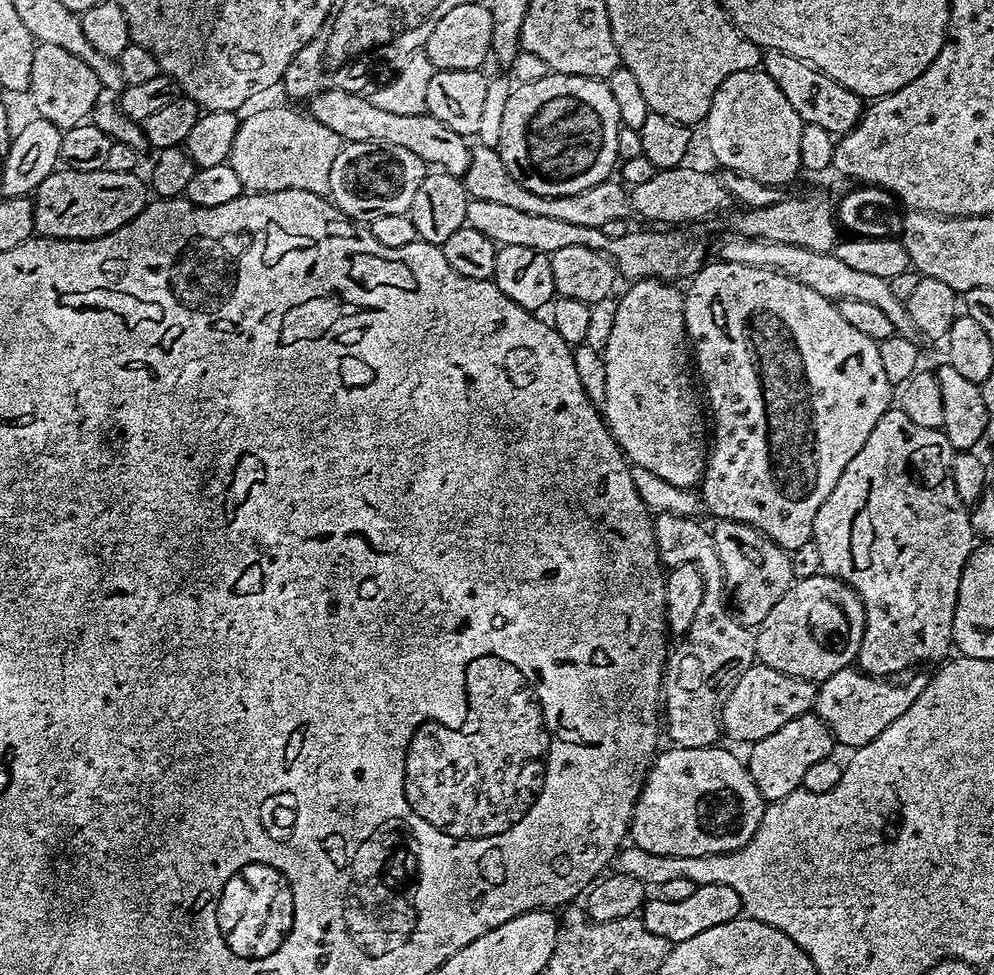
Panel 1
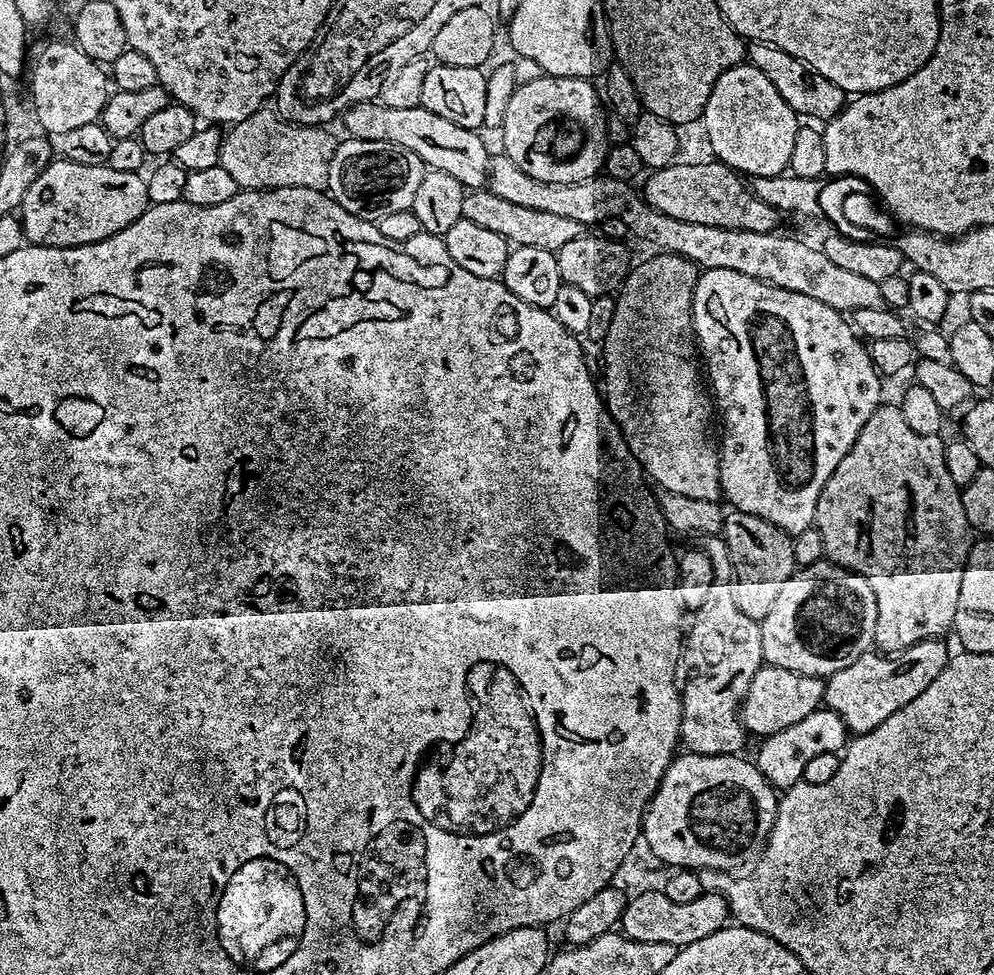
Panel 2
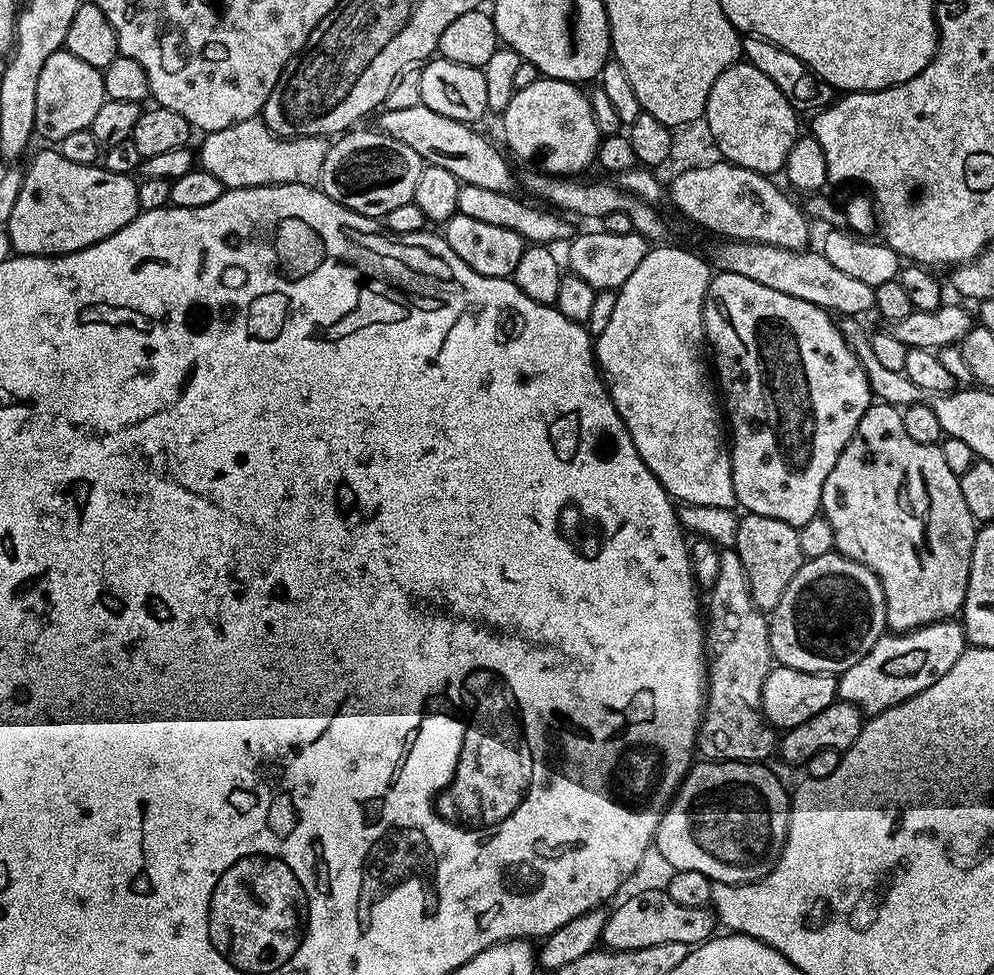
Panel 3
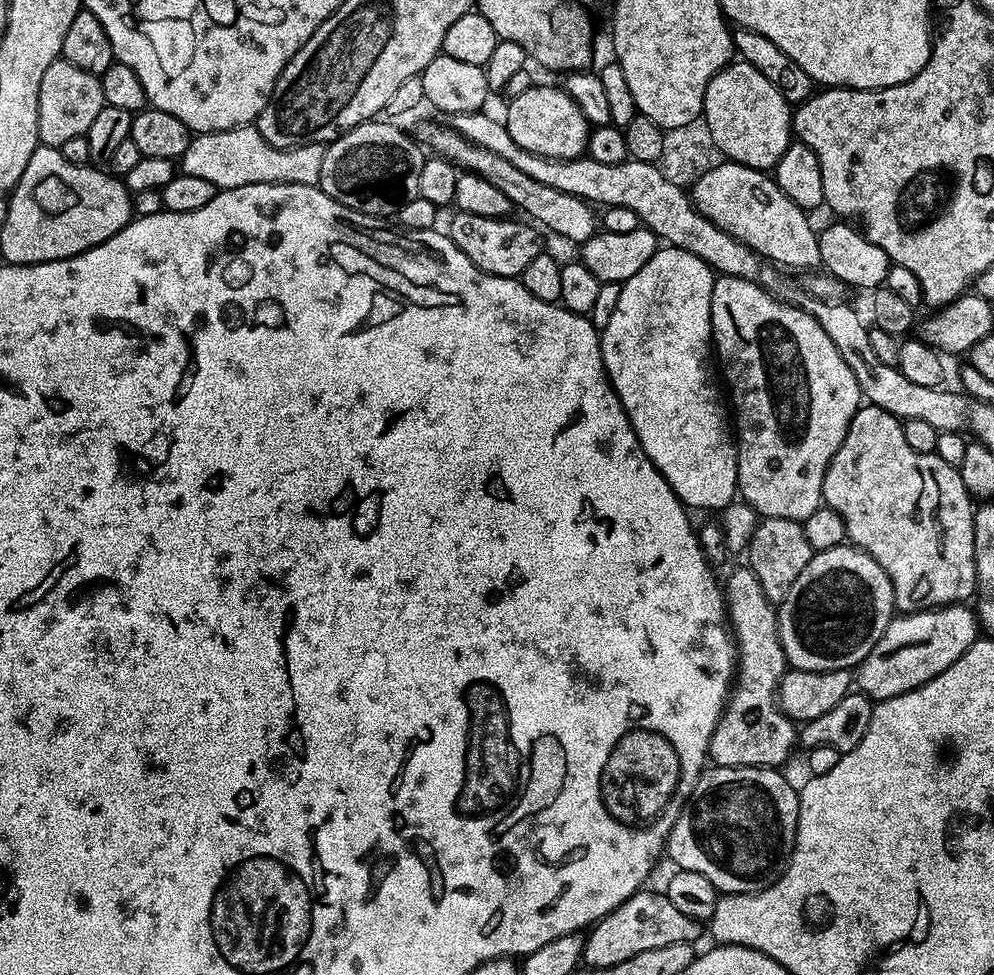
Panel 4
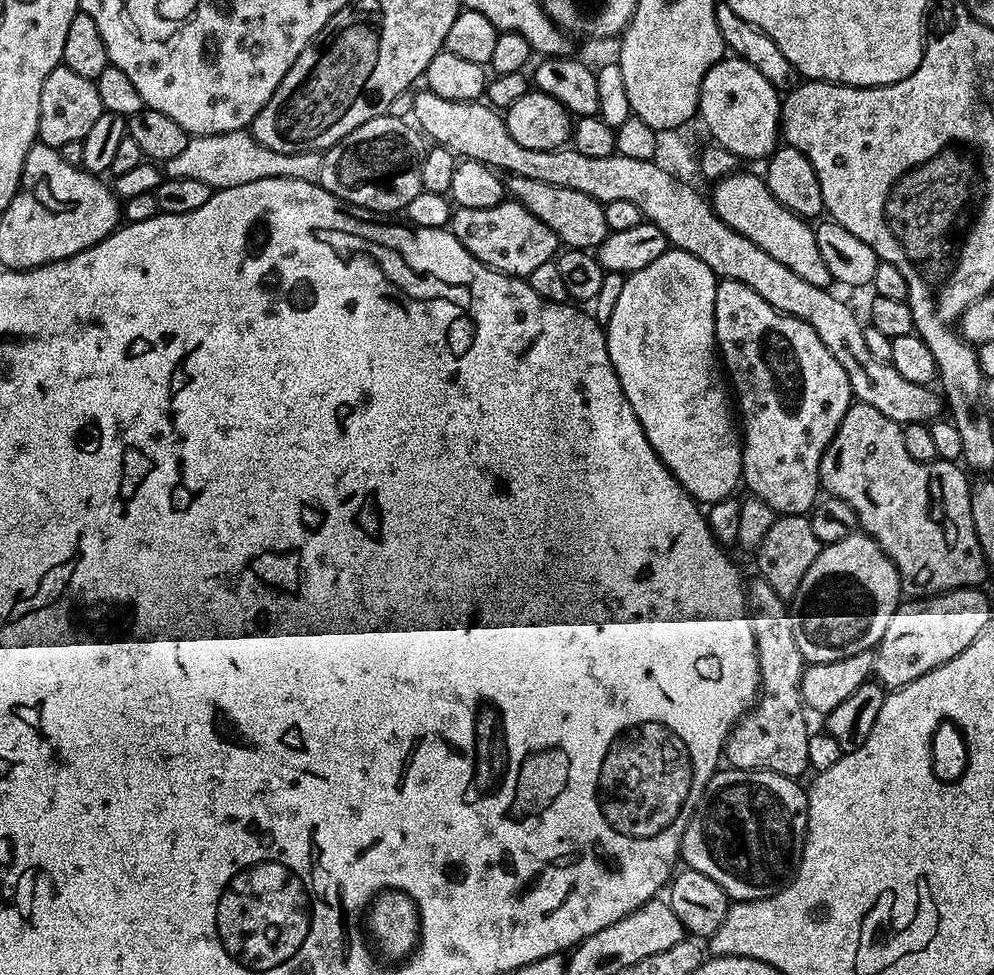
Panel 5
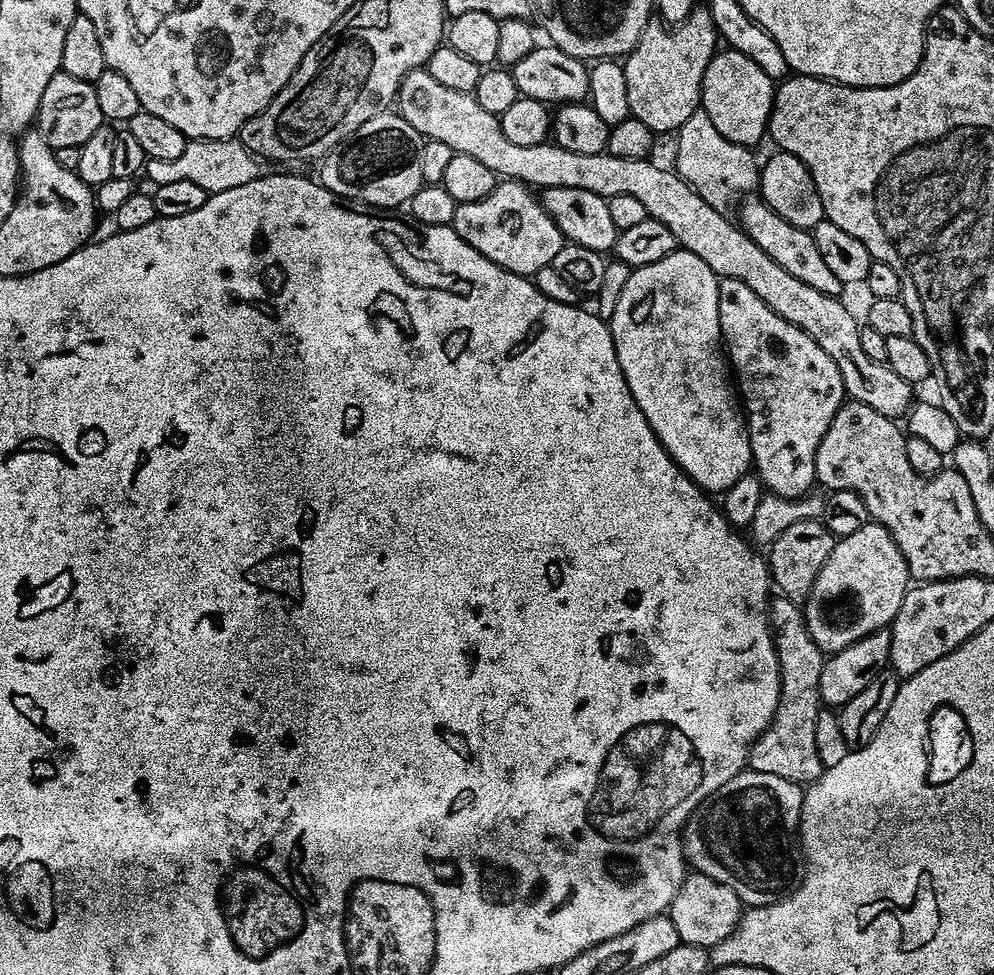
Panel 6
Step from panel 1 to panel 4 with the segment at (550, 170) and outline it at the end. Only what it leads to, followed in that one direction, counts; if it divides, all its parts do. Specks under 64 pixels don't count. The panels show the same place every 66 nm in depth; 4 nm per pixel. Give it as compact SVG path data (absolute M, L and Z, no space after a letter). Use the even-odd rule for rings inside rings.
M533 86L509 99L507 104L506 123L510 138L514 138L522 150L530 150L530 154L545 156L547 160L579 160L585 155L590 125L574 98L568 96L563 87Z

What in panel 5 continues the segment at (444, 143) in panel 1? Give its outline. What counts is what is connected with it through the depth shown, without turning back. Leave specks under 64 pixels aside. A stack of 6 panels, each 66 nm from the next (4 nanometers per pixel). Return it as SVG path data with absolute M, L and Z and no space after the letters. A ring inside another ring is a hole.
M508 176L506 188L519 204L526 206L526 210L530 210L534 218L538 218L538 222L546 222L546 226L554 230L561 245L595 250L608 236L604 205L599 200L590 198L590 194L582 194L582 190L570 190L566 186L550 186L550 182L538 182L538 178L521 176Z

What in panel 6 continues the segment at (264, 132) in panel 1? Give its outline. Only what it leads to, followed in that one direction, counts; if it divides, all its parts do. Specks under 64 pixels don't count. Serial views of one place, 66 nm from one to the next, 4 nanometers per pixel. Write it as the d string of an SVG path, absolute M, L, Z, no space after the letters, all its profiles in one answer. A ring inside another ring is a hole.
M238 138L230 140L189 140L186 150L178 158L165 160L148 160L146 176L152 179L153 185L166 182L195 182L207 192L234 190L234 186L246 186L246 182L257 180L262 175L261 161L253 156Z

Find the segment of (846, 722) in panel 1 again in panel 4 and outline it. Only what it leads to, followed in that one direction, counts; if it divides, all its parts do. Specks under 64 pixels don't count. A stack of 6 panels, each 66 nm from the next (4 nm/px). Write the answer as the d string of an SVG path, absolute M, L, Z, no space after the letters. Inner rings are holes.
M967 603L897 615L888 623L882 638L878 638L872 653L855 669L855 687L873 702L906 694L954 666L977 639L978 621L975 611Z

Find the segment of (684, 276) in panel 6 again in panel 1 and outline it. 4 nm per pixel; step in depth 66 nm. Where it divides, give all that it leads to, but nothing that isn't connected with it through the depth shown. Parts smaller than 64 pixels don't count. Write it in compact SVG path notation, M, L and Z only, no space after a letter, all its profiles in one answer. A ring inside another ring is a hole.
M638 280L627 287L624 297L619 297L610 342L606 342L602 353L606 366L606 390L602 401L604 423L635 467L651 470L673 486L695 489L704 474L710 440L706 435L706 412L701 397L698 392L696 397L692 389L693 373L684 372L684 367L690 364L690 344L684 330L684 292L667 280Z

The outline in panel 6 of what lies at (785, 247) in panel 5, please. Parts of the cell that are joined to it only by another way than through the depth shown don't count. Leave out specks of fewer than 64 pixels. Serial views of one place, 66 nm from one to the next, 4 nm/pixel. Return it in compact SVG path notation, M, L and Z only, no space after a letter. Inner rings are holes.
M756 194L745 195L739 201L739 206L739 227L743 228L744 233L754 242L758 242L758 246L762 246L762 250L766 250L766 254L770 254L770 258L774 258L774 262L782 266L782 270L794 274L794 278L806 282L806 286L814 286L814 290L822 290L822 294L841 295L841 282L838 278L834 278L834 273L827 268L822 254L818 254L818 246L809 229L790 226L786 218L774 214L774 210L770 210L770 206L766 206L766 202Z

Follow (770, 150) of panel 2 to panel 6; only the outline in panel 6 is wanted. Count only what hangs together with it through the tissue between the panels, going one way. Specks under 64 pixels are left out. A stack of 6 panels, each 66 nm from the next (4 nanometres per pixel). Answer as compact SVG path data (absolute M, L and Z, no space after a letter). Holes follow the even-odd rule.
M731 50L717 51L712 57L710 66L700 87L700 102L709 115L710 121L722 138L751 149L760 139L765 139L768 130L768 119L772 113L774 81L762 74L759 66L754 66L746 54Z

